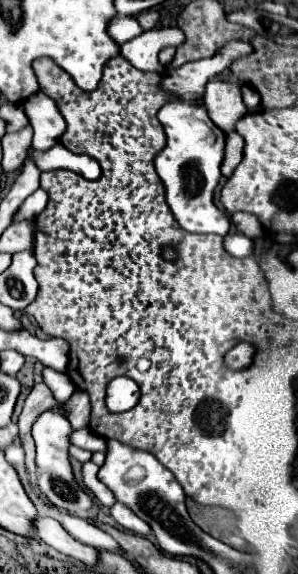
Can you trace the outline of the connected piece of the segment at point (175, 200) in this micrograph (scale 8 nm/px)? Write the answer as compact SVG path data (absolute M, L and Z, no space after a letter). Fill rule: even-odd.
M229 42L213 58L187 62L179 68L169 68L161 76L161 90L167 94L167 102L157 112L157 118L165 130L167 144L155 156L155 170L165 184L167 204L175 220L189 232L213 232L225 236L229 232L229 218L213 204L213 190L219 182L219 166L225 154L225 134L209 120L207 110L201 106L205 94L205 84L221 74L235 58L251 52L251 46L245 42Z

